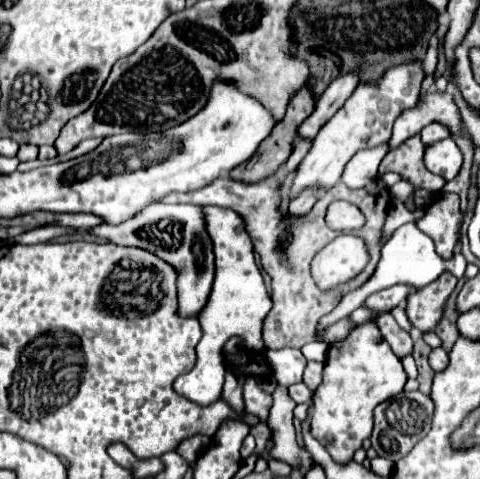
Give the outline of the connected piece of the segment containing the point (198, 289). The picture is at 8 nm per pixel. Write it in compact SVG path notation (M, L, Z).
M151 204L139 216L125 220L123 224L101 224L91 230L93 234L107 238L109 242L123 246L141 246L165 262L169 262L177 274L179 288L179 312L181 316L197 316L201 308L207 304L207 296L211 292L215 264L213 264L213 242L207 234L207 226L203 220L201 206L193 204Z

